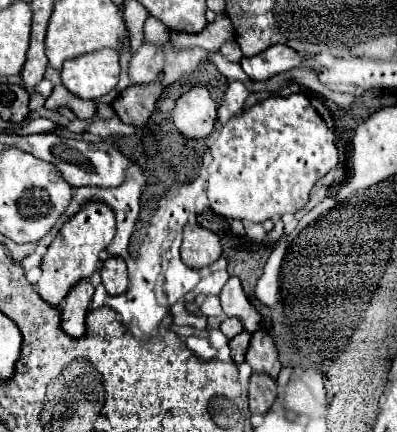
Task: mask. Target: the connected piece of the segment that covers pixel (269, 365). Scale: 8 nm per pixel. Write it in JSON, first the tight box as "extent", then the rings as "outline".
{"extent":[245,330,281,380],"outline":[[[259,330],[251,336],[251,344],[249,344],[245,360],[253,366],[255,372],[265,372],[273,380],[277,380],[281,362],[277,360],[277,348],[273,344],[273,338],[267,332]]]}

